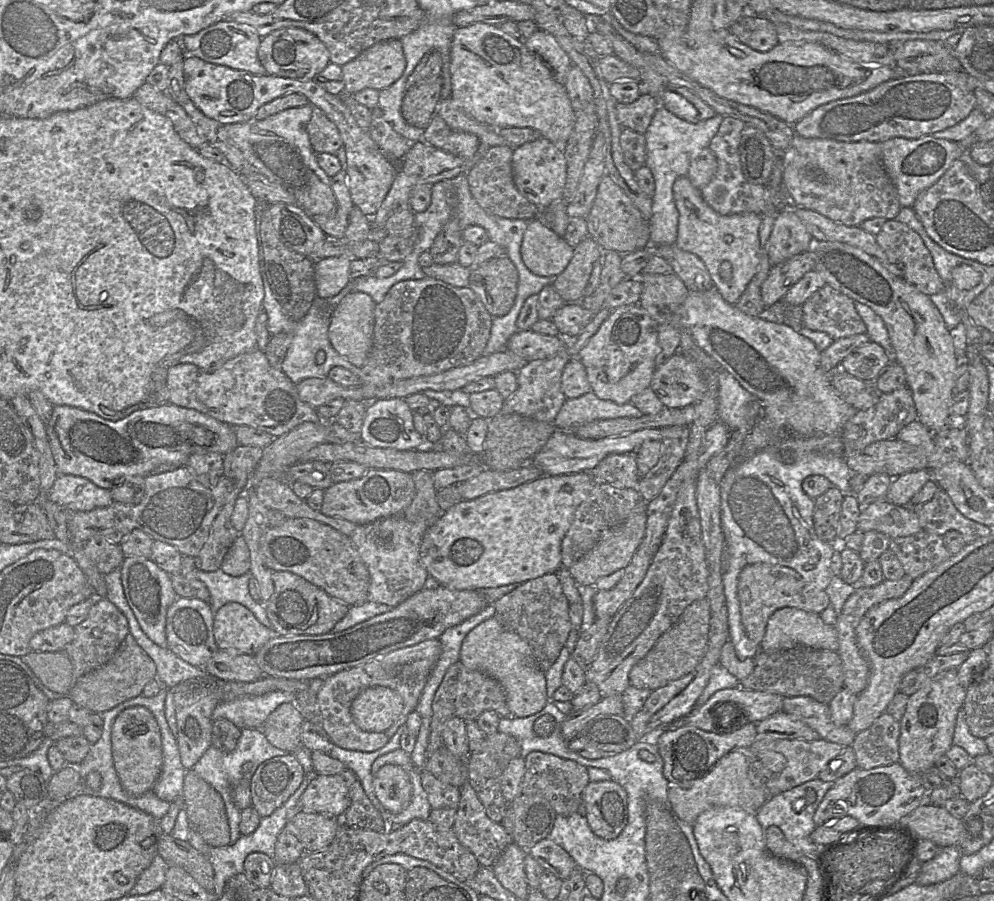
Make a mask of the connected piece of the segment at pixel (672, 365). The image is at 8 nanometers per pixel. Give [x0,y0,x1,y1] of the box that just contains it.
[650,352,705,408]

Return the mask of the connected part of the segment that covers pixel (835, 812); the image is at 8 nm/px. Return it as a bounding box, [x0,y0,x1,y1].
[813,762,930,826]

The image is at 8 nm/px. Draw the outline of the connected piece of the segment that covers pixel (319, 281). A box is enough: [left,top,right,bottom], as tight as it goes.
[314,257,350,299]

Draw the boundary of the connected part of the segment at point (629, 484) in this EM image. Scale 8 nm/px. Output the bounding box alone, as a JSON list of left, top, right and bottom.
[590,454,640,490]

